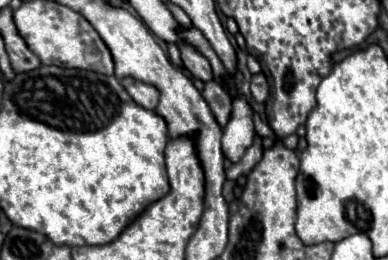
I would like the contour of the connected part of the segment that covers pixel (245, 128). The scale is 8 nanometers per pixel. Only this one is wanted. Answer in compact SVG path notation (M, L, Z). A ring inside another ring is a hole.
M244 96L234 100L230 122L222 130L222 152L230 162L238 162L252 144L256 132L252 124L252 106Z

